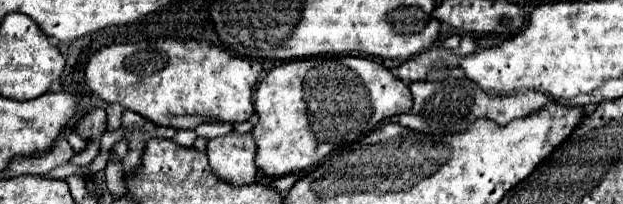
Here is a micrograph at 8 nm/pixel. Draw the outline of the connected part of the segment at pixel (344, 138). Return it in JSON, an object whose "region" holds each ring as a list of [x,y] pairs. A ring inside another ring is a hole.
{"region":[[[315,56],[285,62],[273,68],[261,82],[255,92],[255,110],[259,122],[253,128],[257,142],[257,166],[267,176],[285,176],[301,172],[319,160],[323,160],[335,146],[343,142],[353,142],[371,134],[381,120],[403,114],[413,106],[411,92],[405,82],[395,78],[391,70],[383,64],[373,62],[361,56]]]}

